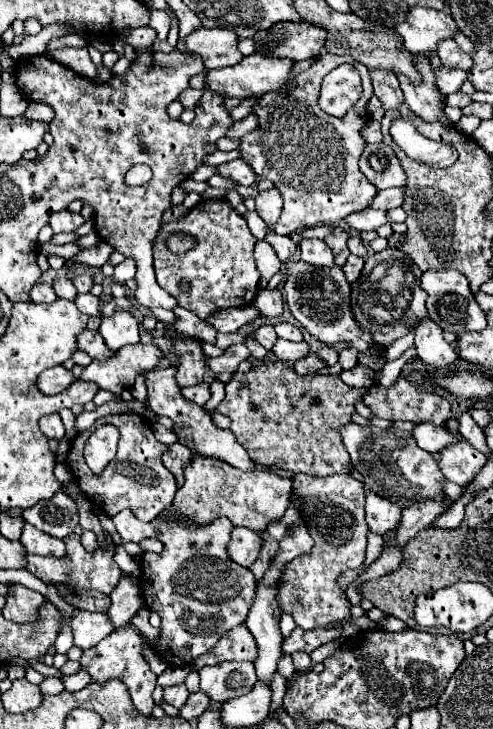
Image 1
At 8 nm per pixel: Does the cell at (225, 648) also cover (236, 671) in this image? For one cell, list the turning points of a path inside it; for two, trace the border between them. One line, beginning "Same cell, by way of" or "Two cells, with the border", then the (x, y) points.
Two cells, with the border (198, 671), (201, 668), (203, 668), (203, 666), (214, 666), (224, 661), (247, 661), (250, 663), (254, 663)

